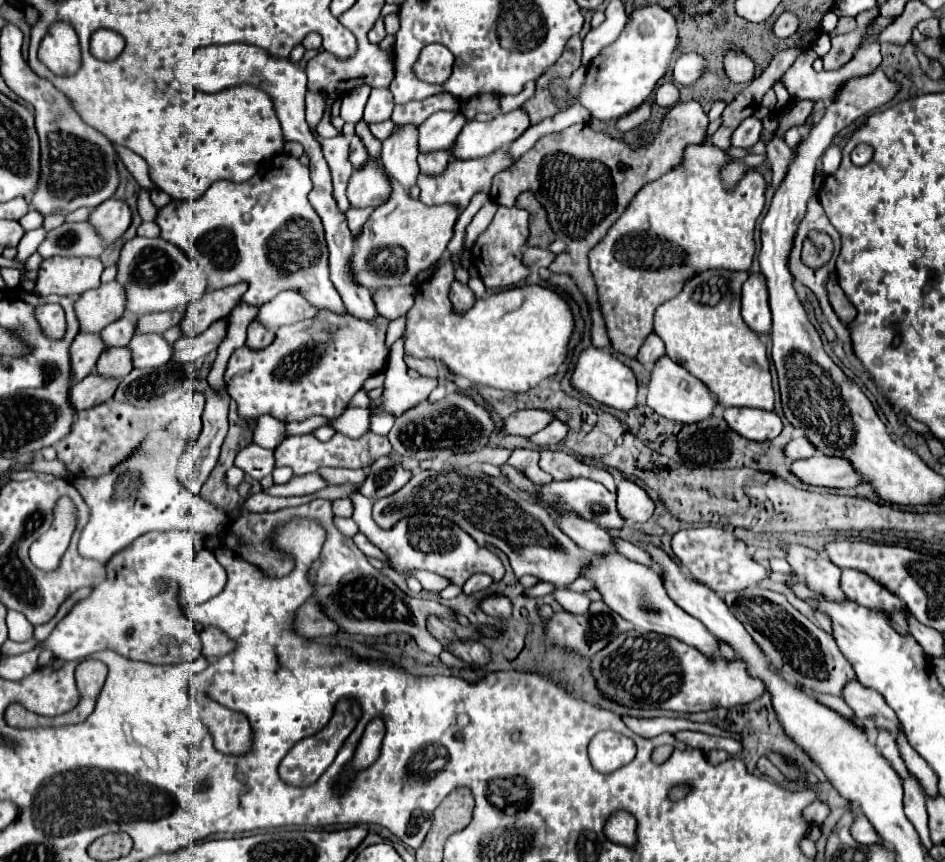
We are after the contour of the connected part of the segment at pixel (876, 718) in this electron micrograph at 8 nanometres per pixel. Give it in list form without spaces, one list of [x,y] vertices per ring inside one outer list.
[[[850,680],[844,684],[842,698],[854,710],[854,714],[858,716],[858,720],[862,722],[862,726],[866,730],[872,732],[878,726],[884,726],[890,732],[898,730],[900,722],[898,722],[894,710],[890,710],[886,706],[884,698],[880,698],[880,692],[864,686],[858,680]]]

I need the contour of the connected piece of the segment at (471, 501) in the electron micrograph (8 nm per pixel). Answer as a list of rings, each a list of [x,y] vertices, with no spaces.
[[[450,468],[450,470],[420,470],[398,492],[378,498],[372,508],[372,520],[380,528],[392,528],[400,518],[414,514],[432,514],[452,520],[458,528],[468,532],[478,546],[494,546],[502,550],[518,578],[532,574],[556,586],[554,596],[564,610],[572,614],[588,612],[590,600],[584,594],[568,592],[564,586],[580,576],[580,564],[586,554],[550,520],[542,506],[528,500],[528,496],[514,492],[498,478],[484,474],[478,468]]]

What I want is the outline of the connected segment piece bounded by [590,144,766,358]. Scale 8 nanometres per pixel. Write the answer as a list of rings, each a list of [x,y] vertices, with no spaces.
[[[712,144],[688,146],[684,162],[664,174],[662,178],[648,182],[628,206],[628,210],[614,222],[608,234],[590,250],[590,270],[594,274],[602,314],[606,318],[608,336],[612,346],[622,354],[634,358],[644,340],[654,332],[654,312],[660,304],[676,298],[690,278],[704,270],[738,270],[748,272],[754,260],[756,242],[754,226],[764,210],[766,180],[756,168],[748,168],[742,180],[732,188],[724,188],[720,170],[734,158]]]

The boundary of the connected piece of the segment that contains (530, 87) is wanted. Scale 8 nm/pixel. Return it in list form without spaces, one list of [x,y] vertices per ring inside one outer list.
[[[528,82],[520,94],[516,94],[516,96],[502,96],[502,100],[500,100],[500,110],[498,110],[498,112],[500,112],[500,114],[506,114],[506,112],[512,112],[512,110],[518,110],[528,98],[532,98],[534,92],[536,92],[534,82]]]

